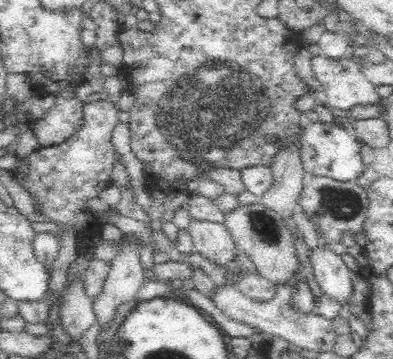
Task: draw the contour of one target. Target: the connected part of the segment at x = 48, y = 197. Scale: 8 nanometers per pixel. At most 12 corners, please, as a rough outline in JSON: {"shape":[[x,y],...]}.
{"shape":[[82,104],[82,128],[38,148],[19,180],[44,216],[81,238],[83,202],[111,185],[119,107]]}

